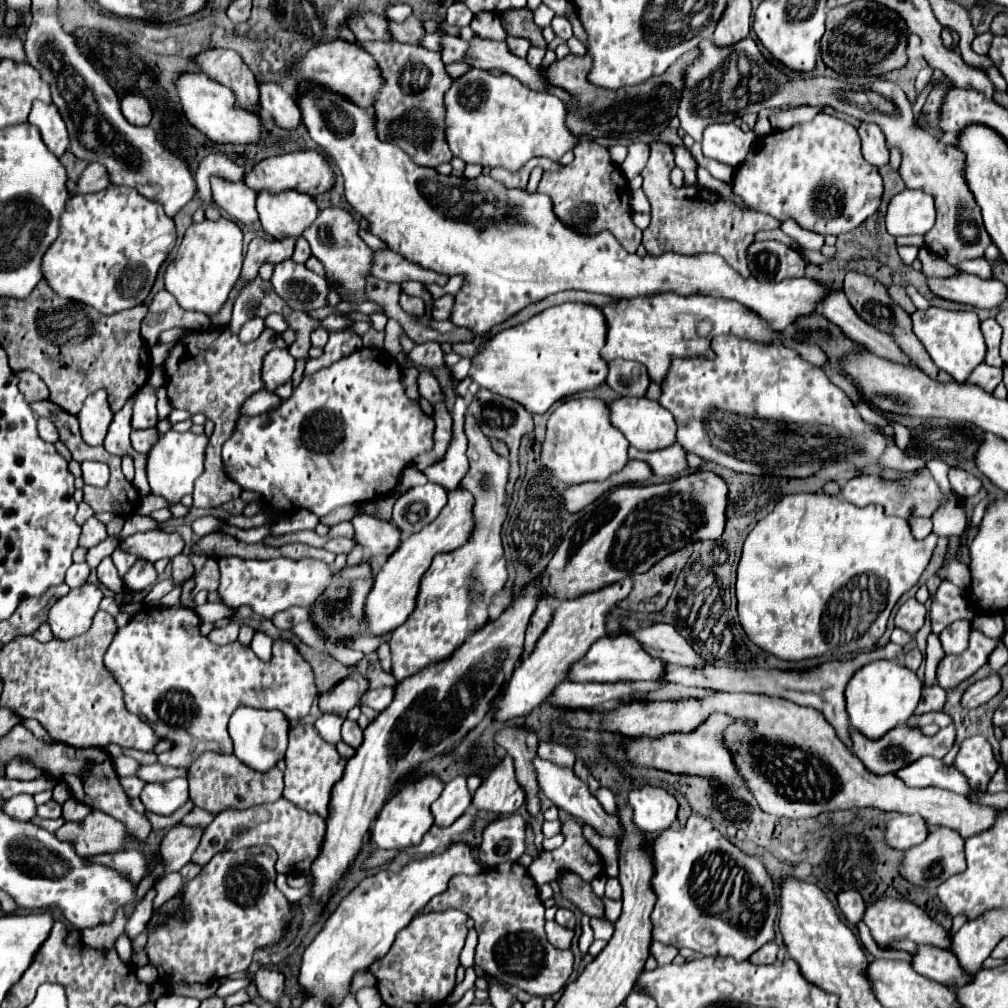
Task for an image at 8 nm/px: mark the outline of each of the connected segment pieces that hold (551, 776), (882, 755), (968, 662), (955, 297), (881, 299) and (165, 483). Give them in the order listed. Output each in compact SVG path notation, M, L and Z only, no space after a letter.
M538 755L532 759L532 765L534 765L534 771L536 771L536 781L538 781L540 791L542 791L556 807L566 809L572 817L580 819L582 823L592 825L592 827L594 827L596 831L600 831L602 835L616 835L618 839L622 837L622 829L620 829L618 817L616 817L616 815L608 815L608 813L602 809L602 805L598 803L598 799L588 791L588 785L586 785L582 779L578 779L572 769L558 767L558 765L550 763L550 761L540 759Z
M908 723L898 725L898 729L892 729L890 733L886 733L886 737L878 739L878 741L866 741L866 737L862 737L862 733L852 733L852 753L866 765L866 769L874 775L888 775L888 773L896 773L900 769L904 769L906 765L918 761L920 757L936 757L942 759L950 749L952 743L956 739L956 729L954 725L948 725L946 729L940 729L936 735L926 737L922 735L920 727L912 727Z
M972 631L968 649L960 655L944 655L936 667L936 683L942 689L950 689L972 677L990 657L1000 641L992 641L980 631Z
M958 273L946 279L928 279L928 289L948 301L966 303L972 307L1000 307L1006 303L1006 287L996 279L980 279L976 275Z
M850 271L850 273L846 273L846 279L844 279L844 293L846 293L850 305L854 307L854 311L858 313L858 317L862 317L866 323L874 325L876 329L892 335L892 339L898 343L898 347L902 349L902 353L904 353L918 369L922 369L926 375L934 377L936 381L950 381L950 377L946 377L946 373L942 373L942 371L930 361L930 355L922 349L922 343L914 337L912 325L910 325L910 321L912 321L910 315L908 315L900 305L896 305L896 303L890 299L888 287L884 287L880 281L868 277L868 275Z
M170 429L162 439L158 439L158 443L150 449L148 467L146 467L152 493L172 503L178 503L184 495L192 493L194 481L202 475L202 457L204 457L206 441L208 441L206 435L194 435L190 431L176 433L174 429Z

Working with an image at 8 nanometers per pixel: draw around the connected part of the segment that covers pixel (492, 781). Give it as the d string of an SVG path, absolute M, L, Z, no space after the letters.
M506 755L492 771L472 797L477 810L509 815L516 812L526 799L526 791L516 781L514 762Z

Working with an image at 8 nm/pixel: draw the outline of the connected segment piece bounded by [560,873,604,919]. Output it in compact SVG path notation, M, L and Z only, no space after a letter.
M570 873L570 875L564 875L560 887L562 887L562 895L570 899L584 915L604 919L604 903L592 893L590 883L584 883L580 881L580 877L574 877Z

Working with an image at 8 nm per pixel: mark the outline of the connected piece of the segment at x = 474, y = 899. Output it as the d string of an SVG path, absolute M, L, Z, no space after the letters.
M502 863L496 867L490 867L478 875L454 875L448 883L448 889L434 897L422 911L432 913L445 911L446 909L462 909L468 917L474 919L476 931L478 931L478 947L476 947L476 965L486 973L496 979L500 979L504 985L518 987L528 991L530 995L538 997L550 997L558 993L574 965L574 955L572 951L558 951L546 941L546 933L542 929L544 925L544 905L538 897L538 889L530 873L518 865L518 863Z

